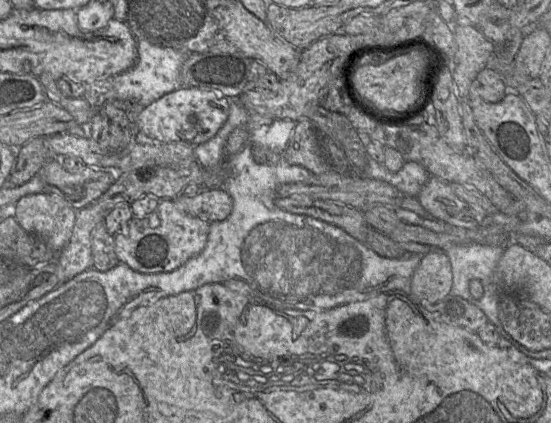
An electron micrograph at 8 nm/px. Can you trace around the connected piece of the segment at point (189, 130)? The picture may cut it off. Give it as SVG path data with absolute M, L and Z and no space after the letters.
M180 88L142 108L135 119L139 131L161 143L198 146L213 138L226 122L231 100L210 90Z

